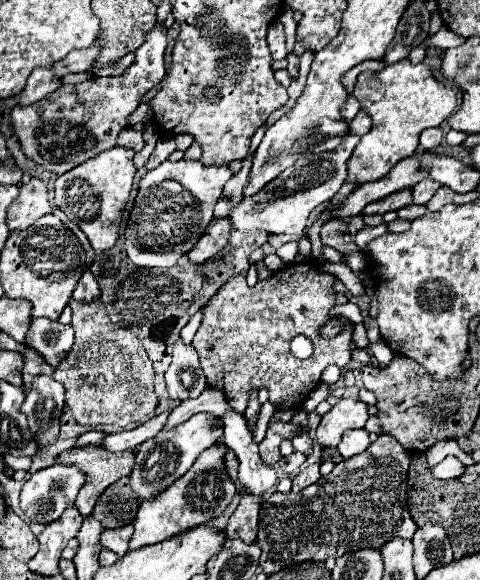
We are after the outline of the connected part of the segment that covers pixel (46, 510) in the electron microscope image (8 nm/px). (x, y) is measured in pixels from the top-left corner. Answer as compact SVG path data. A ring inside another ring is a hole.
M53 464L49 468L37 470L23 486L21 490L21 508L23 512L39 522L39 524L49 524L53 520L57 520L57 516L61 516L61 512L71 506L77 498L77 492L81 490L81 484L85 484L85 472L81 472L79 468L73 468L73 464Z

